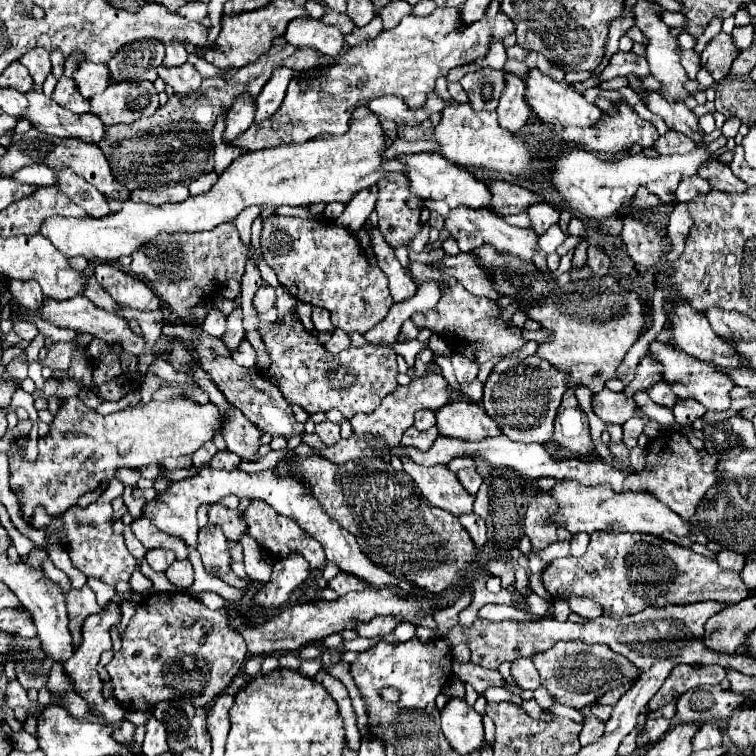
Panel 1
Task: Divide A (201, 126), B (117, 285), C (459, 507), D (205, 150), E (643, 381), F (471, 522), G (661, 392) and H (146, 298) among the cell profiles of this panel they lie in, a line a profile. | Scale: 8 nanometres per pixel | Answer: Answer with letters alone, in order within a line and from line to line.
A D
B H
C
E
F
G

